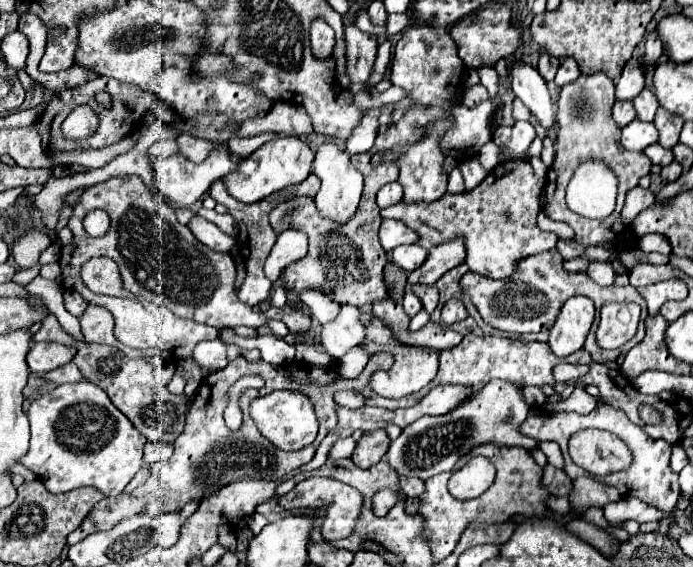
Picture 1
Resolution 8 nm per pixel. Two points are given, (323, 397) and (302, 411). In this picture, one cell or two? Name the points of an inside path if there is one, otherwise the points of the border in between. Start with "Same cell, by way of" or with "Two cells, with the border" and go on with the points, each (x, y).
Two cells, with the border (317, 435), (319, 433), (319, 421), (317, 421), (315, 410), (309, 398), (302, 393), (291, 391)

